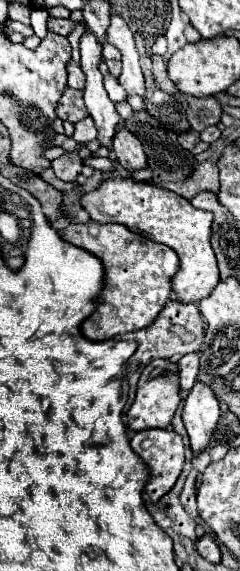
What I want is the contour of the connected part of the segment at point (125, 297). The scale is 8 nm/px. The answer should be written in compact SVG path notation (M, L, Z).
M71 222L61 236L63 240L93 252L105 266L105 288L97 298L97 312L81 324L81 332L89 340L109 340L117 334L141 330L155 322L171 294L171 278L179 270L179 258L171 248L157 244L121 224L101 226L95 222Z

